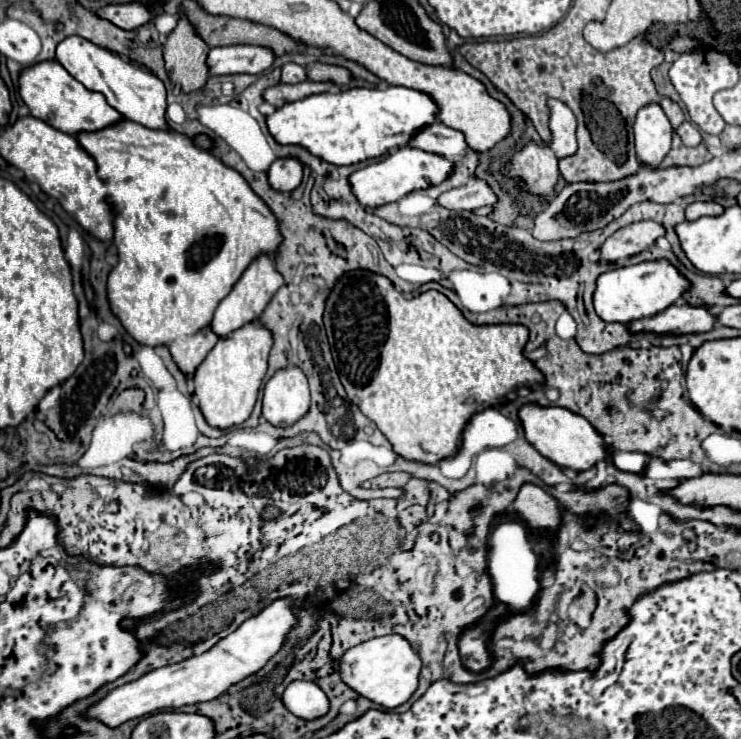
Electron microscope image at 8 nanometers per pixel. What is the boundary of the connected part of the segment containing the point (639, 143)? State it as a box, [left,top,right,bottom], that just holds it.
[634,103,674,169]

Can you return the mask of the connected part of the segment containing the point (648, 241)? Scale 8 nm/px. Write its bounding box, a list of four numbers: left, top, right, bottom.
[600,221,666,263]

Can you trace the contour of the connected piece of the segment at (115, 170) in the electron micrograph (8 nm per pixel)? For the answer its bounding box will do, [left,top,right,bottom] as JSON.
[76,119,282,347]

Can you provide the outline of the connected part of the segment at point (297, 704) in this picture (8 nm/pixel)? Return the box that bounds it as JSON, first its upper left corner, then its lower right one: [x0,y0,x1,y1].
[282,681,330,721]

